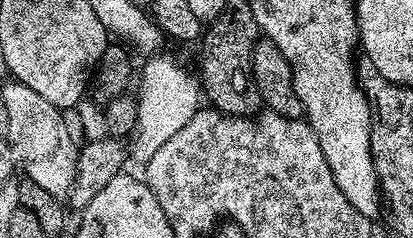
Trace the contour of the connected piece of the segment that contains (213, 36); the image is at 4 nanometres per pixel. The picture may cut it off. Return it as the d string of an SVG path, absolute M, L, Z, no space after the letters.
M217 19L202 33L202 46L208 53L200 57L200 71L204 75L202 89L213 106L222 113L244 115L248 109L248 89L250 93L250 70L252 68L252 48L258 40L255 21L224 21Z

